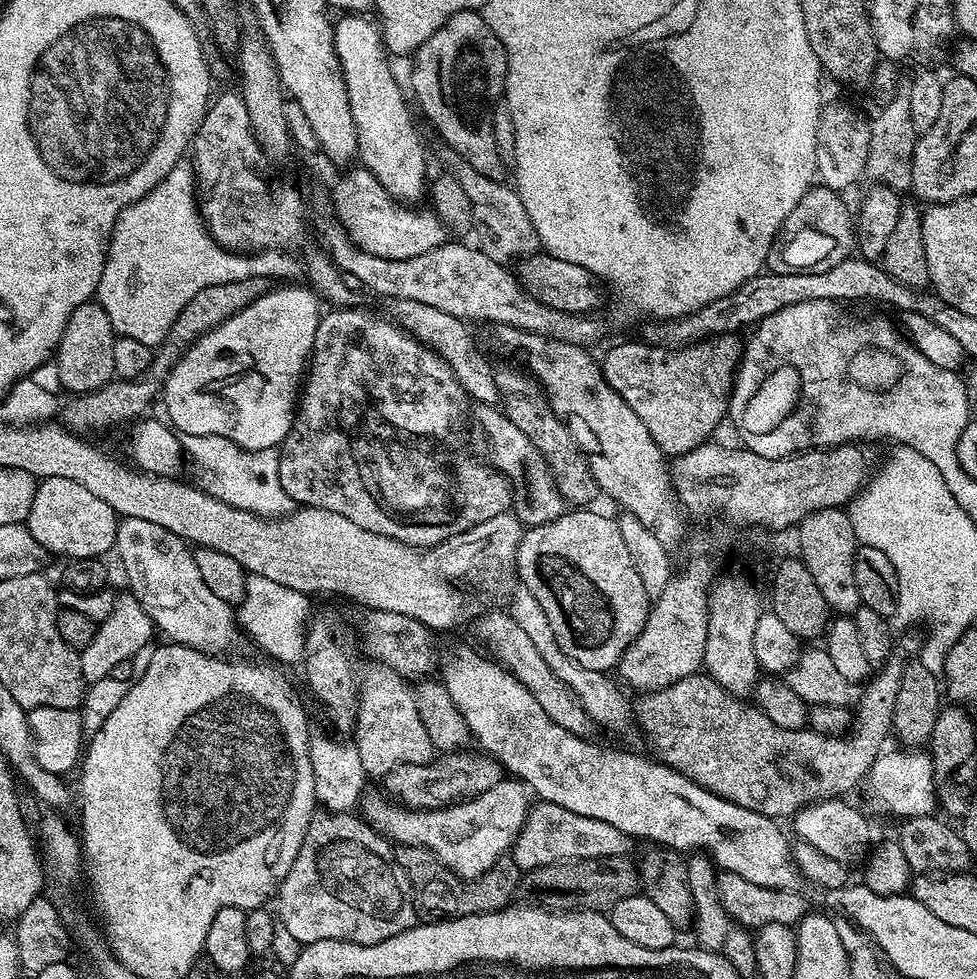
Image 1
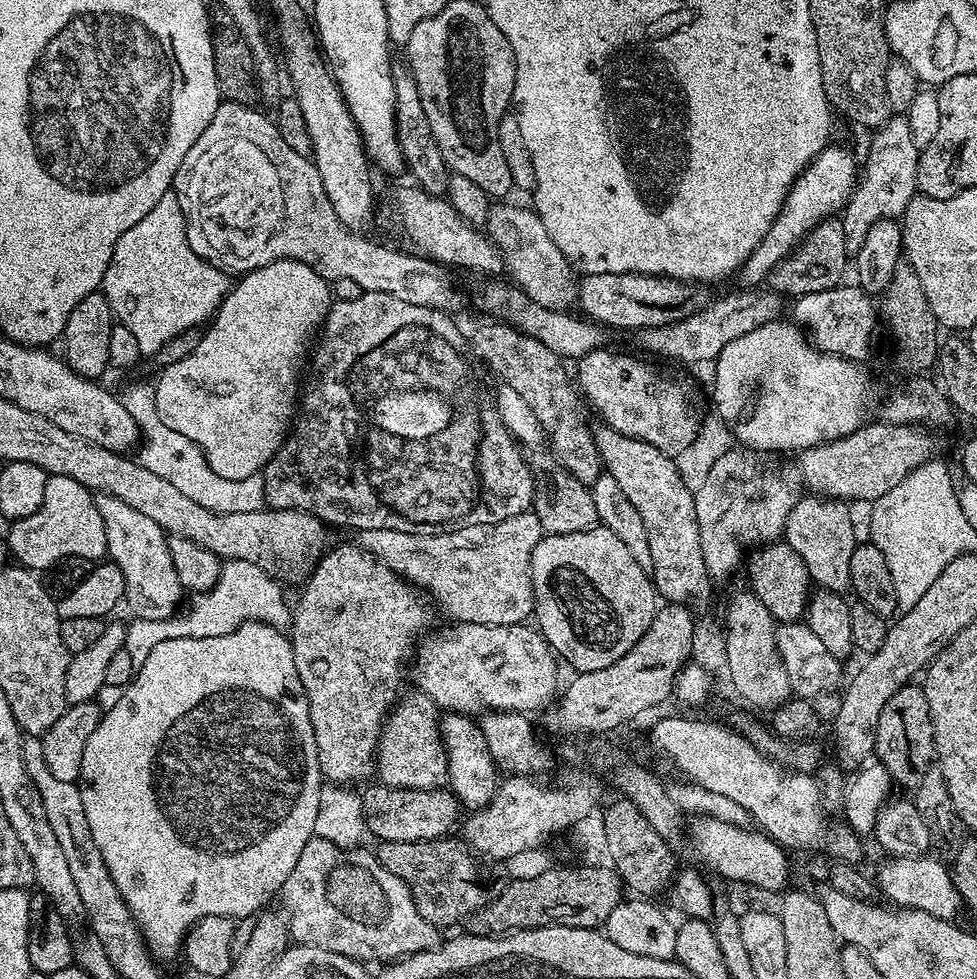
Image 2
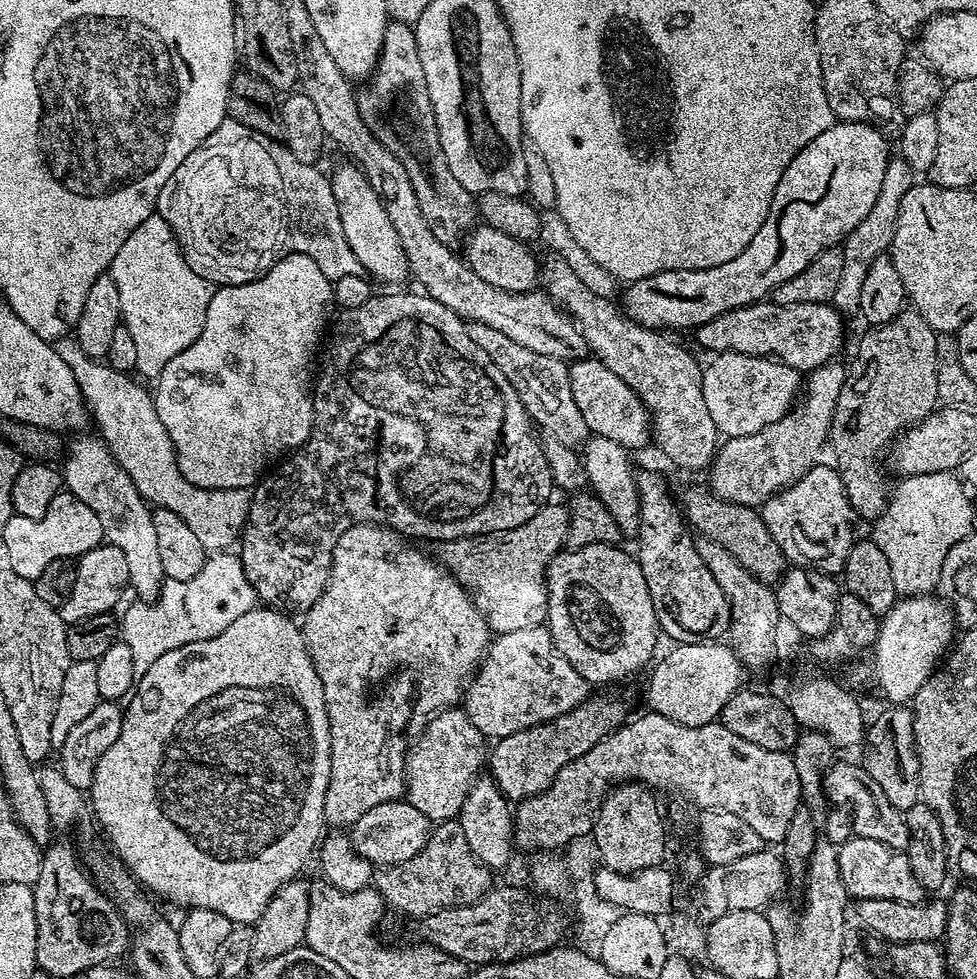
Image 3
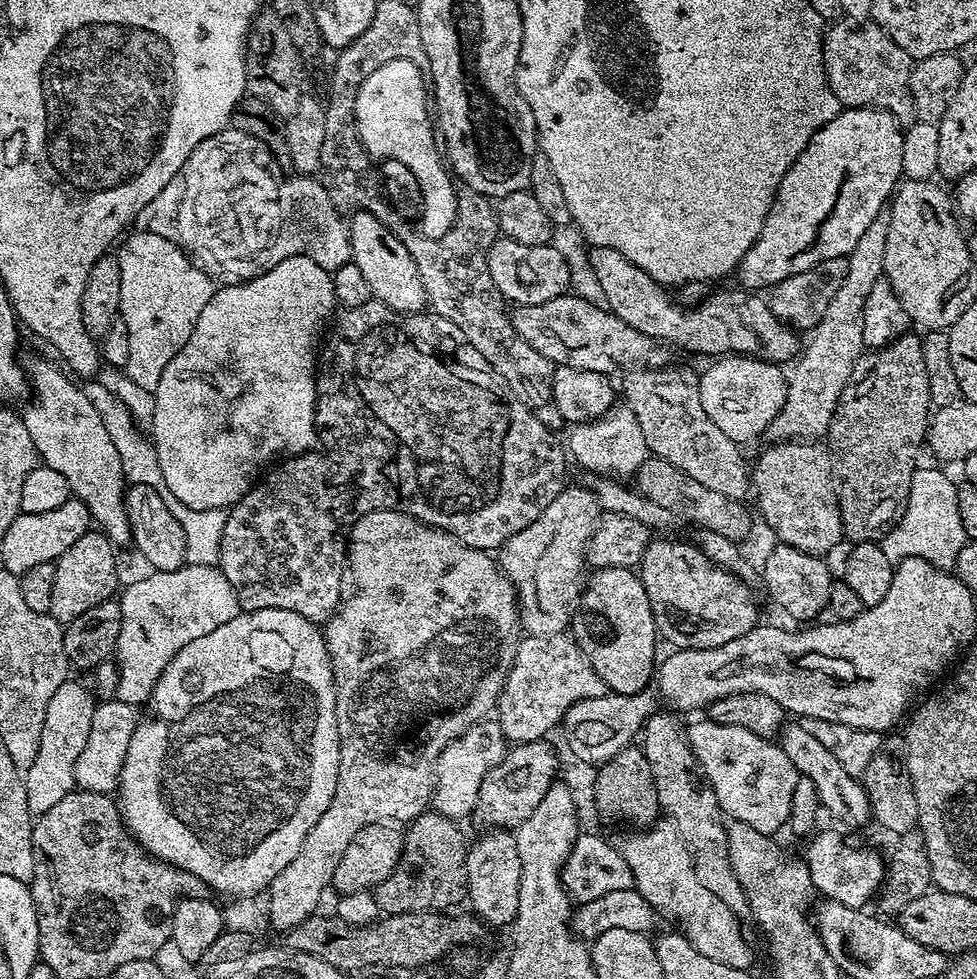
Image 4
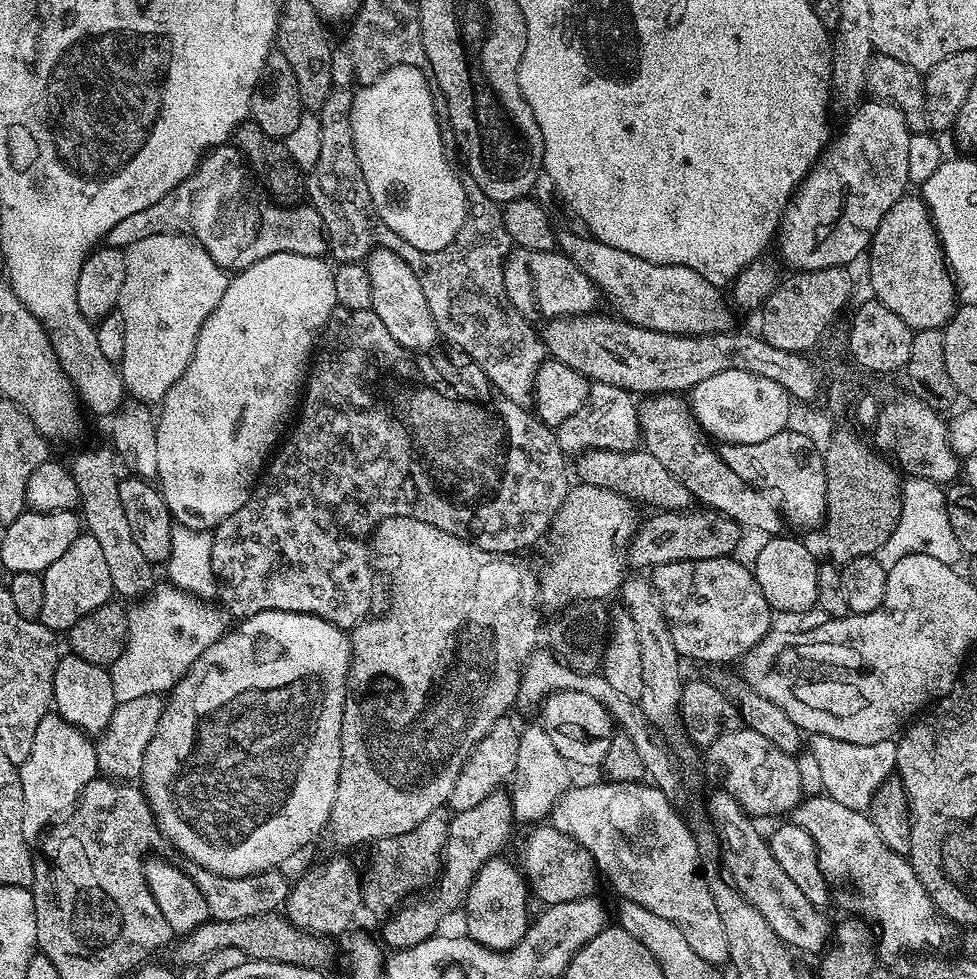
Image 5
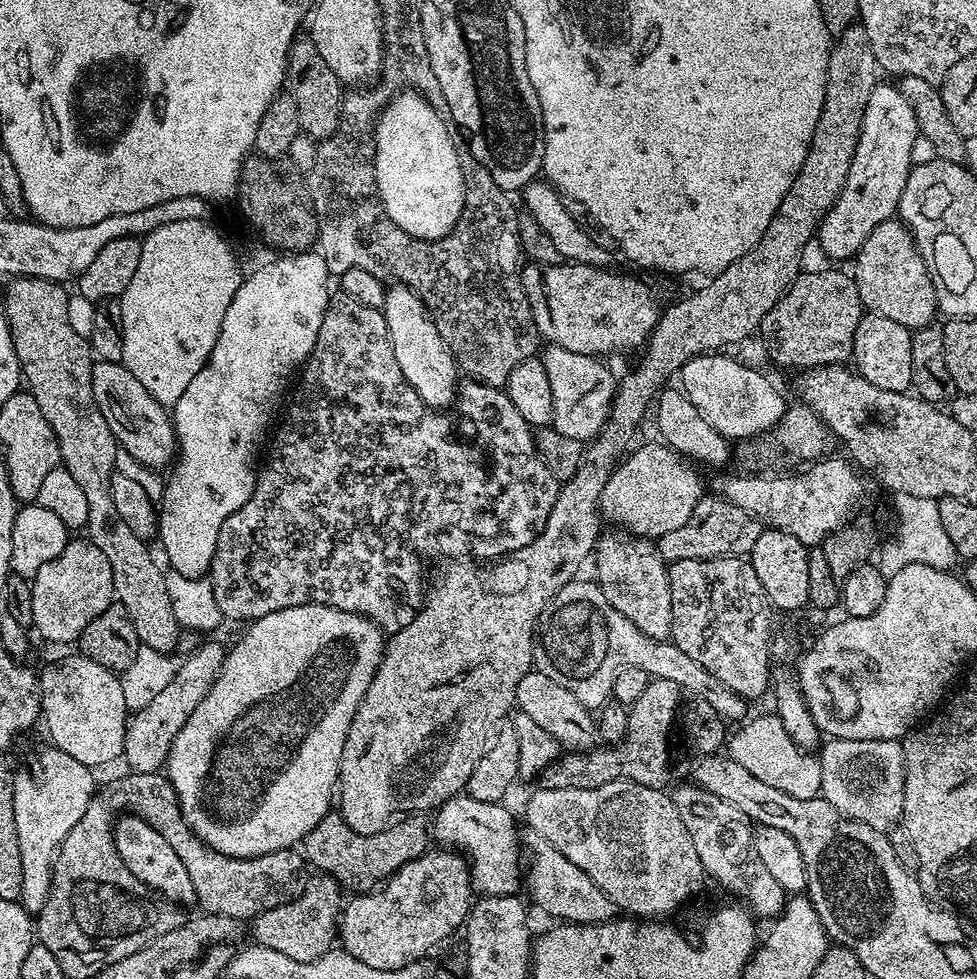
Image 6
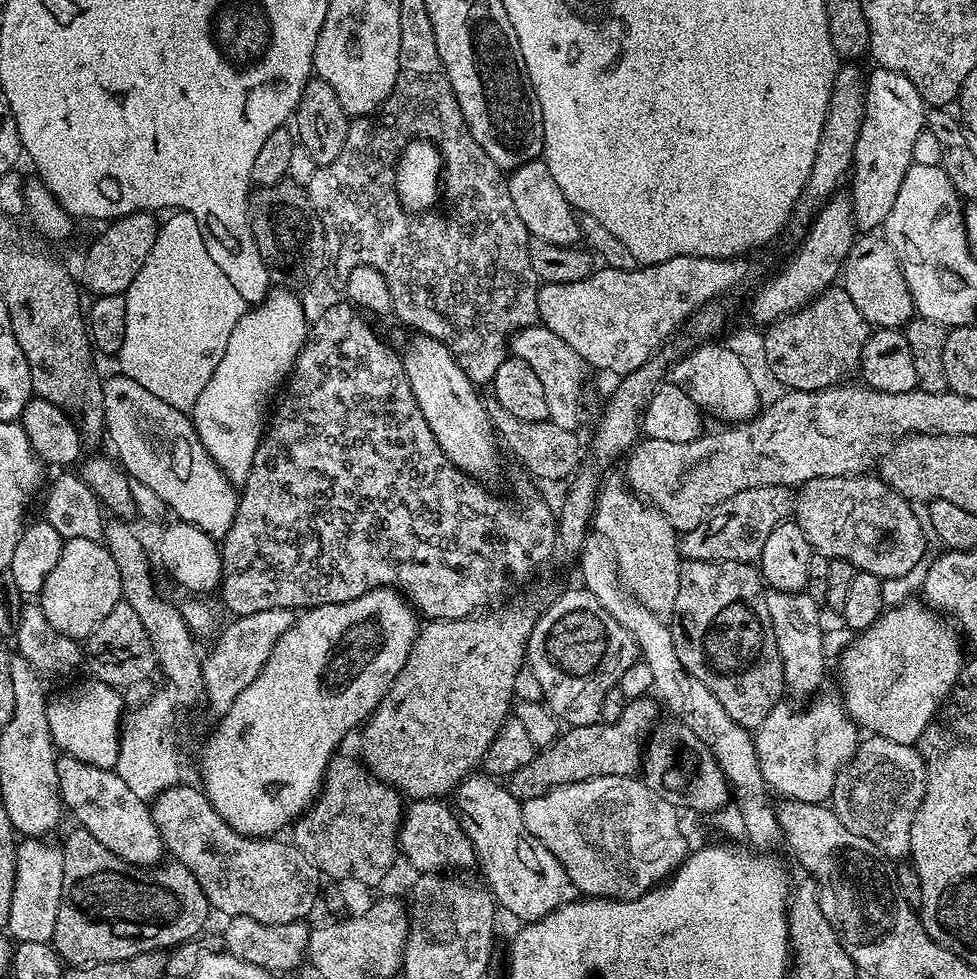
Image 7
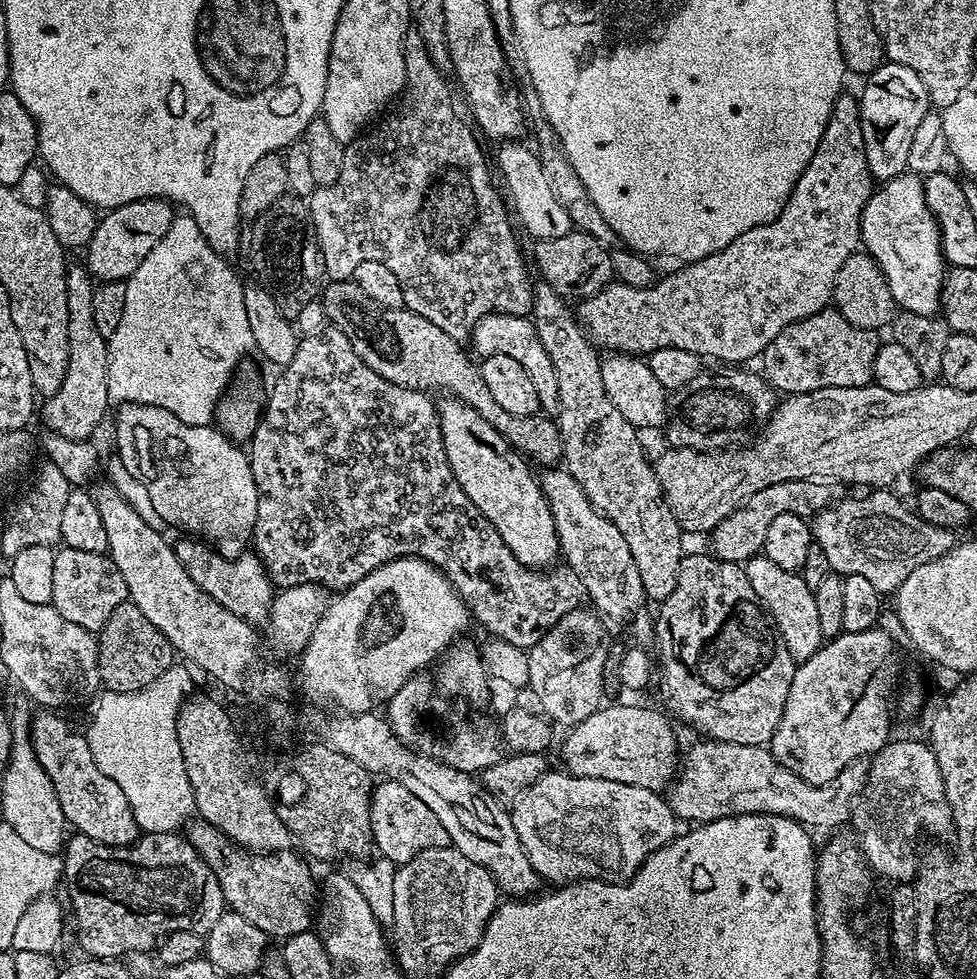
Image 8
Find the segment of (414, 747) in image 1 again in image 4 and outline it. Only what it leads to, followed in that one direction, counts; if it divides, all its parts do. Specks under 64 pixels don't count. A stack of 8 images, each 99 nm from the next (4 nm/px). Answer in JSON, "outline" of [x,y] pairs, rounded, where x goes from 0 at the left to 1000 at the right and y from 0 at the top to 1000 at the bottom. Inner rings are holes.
{"outline":[[[496,733],[481,742],[481,746],[461,758],[461,762],[456,762],[448,774],[441,824],[455,836],[468,840],[474,839],[474,834],[482,835],[487,828],[489,807],[493,807],[493,795],[497,795],[497,791],[502,791],[502,787],[514,778],[517,767],[516,748],[507,734]]]}

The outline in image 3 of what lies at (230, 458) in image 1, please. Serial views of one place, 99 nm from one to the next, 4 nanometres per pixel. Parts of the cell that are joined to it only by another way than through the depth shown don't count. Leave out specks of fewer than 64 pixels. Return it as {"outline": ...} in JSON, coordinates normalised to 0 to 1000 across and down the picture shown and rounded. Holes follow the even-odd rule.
{"outline":[[[77,342],[60,343],[52,348],[53,356],[72,374],[80,394],[84,398],[86,412],[93,428],[99,433],[100,444],[115,466],[133,484],[133,492],[144,503],[147,510],[165,519],[178,521],[194,541],[199,541],[203,554],[211,562],[233,562],[243,555],[250,538],[258,505],[252,498],[223,498],[217,502],[199,496],[184,483],[180,474],[180,461],[166,435],[166,427],[160,422],[160,411],[151,400],[130,380],[119,380],[108,370],[93,368],[80,353]]]}

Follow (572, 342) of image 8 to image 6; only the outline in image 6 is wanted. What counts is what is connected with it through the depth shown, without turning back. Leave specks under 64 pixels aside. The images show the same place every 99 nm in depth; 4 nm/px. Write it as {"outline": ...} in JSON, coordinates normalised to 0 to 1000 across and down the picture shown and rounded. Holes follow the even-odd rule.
{"outline":[[[615,546],[610,554],[608,592],[629,623],[645,633],[659,648],[680,656],[688,649],[688,616],[684,576],[666,551],[644,546],[643,552]]]}

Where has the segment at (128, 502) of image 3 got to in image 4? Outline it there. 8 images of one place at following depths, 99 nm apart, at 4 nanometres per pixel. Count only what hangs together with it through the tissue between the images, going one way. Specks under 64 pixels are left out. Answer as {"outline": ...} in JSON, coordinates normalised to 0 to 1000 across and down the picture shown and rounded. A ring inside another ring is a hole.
{"outline":[[[40,362],[34,365],[25,372],[32,400],[31,408],[24,414],[23,424],[27,439],[31,439],[31,447],[35,447],[38,467],[44,477],[59,480],[59,484],[68,488],[74,507],[90,518],[97,538],[116,558],[134,557],[135,529],[132,516],[127,516],[129,491],[125,468],[121,468],[121,460],[100,419],[96,419],[96,411],[92,411],[89,399],[81,396],[77,392],[79,389],[64,375],[60,376],[60,371],[46,368]]]}

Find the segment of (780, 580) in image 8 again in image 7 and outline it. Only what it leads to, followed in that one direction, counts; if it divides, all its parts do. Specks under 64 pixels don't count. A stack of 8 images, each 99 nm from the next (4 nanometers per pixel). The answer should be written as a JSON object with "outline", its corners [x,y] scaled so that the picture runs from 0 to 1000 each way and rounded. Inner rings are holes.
{"outline":[[[786,603],[782,606],[782,614],[796,660],[796,672],[800,672],[802,702],[815,711],[830,712],[843,695],[843,646],[839,642],[840,618],[833,611],[829,611],[826,604]]]}

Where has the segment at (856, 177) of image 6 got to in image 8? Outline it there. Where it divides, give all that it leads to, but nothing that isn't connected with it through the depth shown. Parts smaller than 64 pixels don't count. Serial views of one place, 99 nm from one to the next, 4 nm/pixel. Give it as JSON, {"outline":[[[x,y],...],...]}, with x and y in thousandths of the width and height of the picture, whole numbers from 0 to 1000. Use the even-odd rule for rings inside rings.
{"outline":[[[906,63],[893,73],[883,86],[884,91],[878,94],[878,101],[886,165],[890,170],[894,185],[913,184],[916,180],[926,179],[929,170],[927,160],[931,157],[936,132],[952,112],[948,88],[944,88],[944,80],[940,80],[931,67],[912,63]]]}

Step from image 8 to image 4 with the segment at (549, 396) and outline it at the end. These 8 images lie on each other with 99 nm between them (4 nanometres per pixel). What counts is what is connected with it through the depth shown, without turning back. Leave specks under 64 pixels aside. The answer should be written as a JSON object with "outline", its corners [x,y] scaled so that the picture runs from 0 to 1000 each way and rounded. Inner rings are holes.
{"outline":[[[635,411],[620,425],[614,425],[603,433],[591,433],[584,438],[579,458],[595,474],[595,479],[611,482],[613,486],[627,488],[650,487],[651,482],[665,467],[661,456],[661,446],[657,443],[657,435],[653,435],[653,427],[643,418],[643,414]]]}

